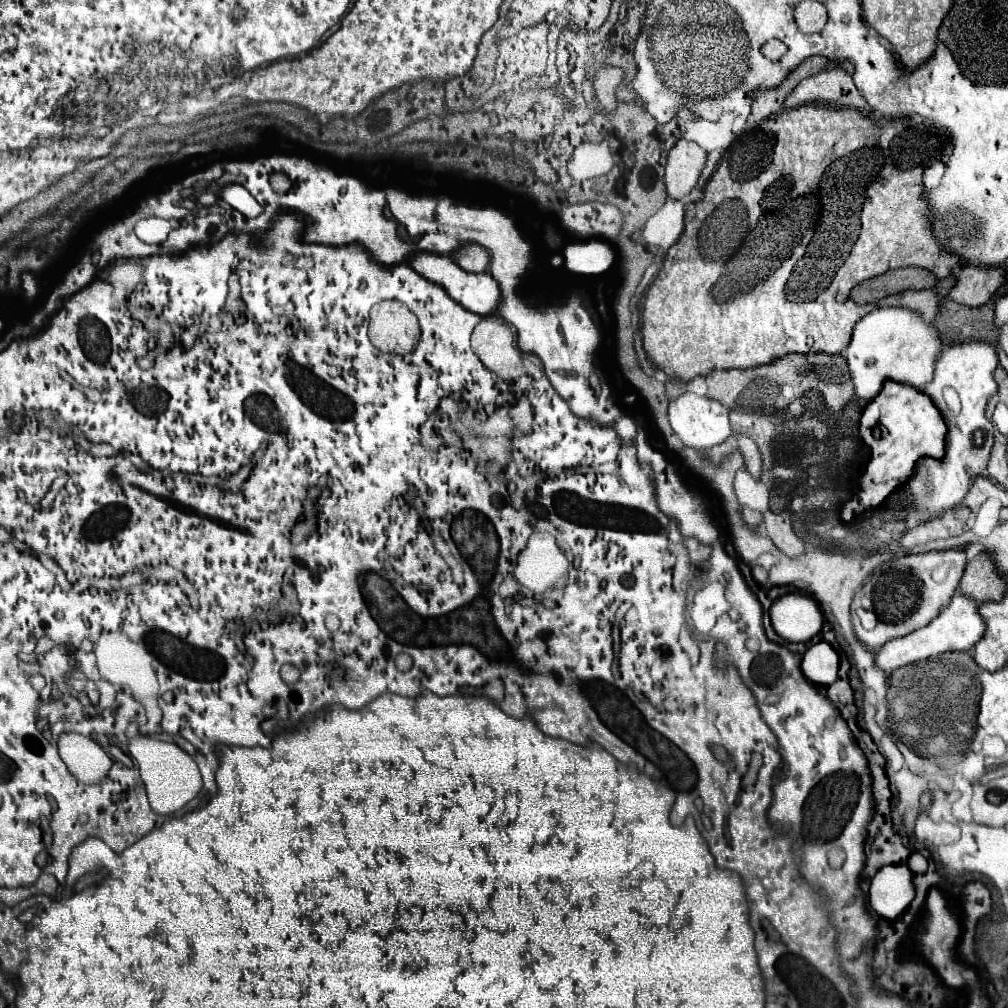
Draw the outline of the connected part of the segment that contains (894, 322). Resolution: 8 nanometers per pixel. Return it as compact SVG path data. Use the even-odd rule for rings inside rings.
M894 306L894 308L876 308L870 314L866 314L864 318L860 318L856 322L850 344L842 354L848 360L850 376L852 376L854 388L856 388L856 396L864 398L864 400L872 400L882 390L882 384L886 380L904 382L904 384L910 384L910 386L922 390L934 376L934 364L940 356L940 350L942 350L942 340L938 340L938 332L934 332L932 324L924 322L922 316L914 310Z

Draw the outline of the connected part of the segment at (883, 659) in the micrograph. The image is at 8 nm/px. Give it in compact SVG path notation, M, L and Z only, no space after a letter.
M956 592L952 602L928 626L918 628L916 632L912 632L908 636L886 642L876 656L876 666L886 670L886 672L892 672L900 666L920 662L920 660L928 660L928 658L936 658L936 656L946 654L946 652L972 650L974 644L978 640L982 640L984 630L986 630L986 624L982 622L982 616L978 614L978 602L970 600L968 596L962 596L962 592Z

